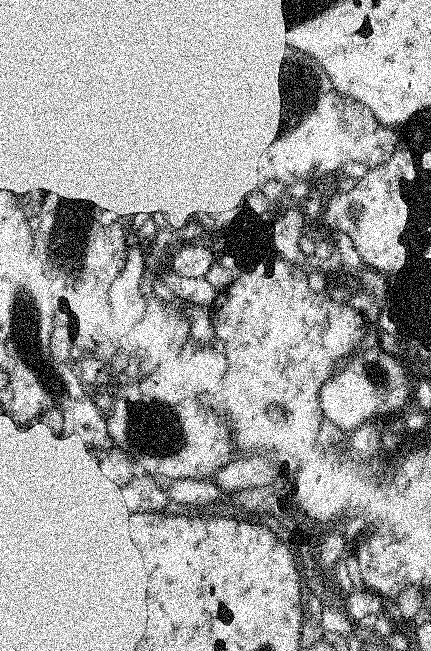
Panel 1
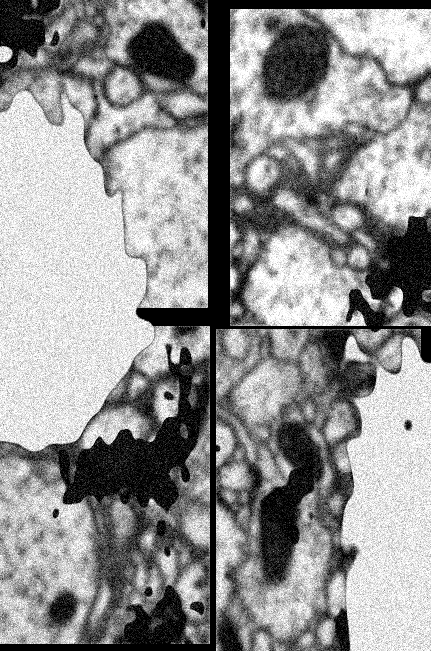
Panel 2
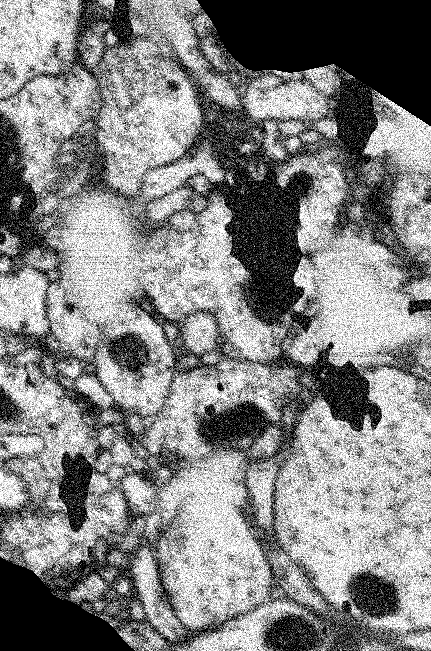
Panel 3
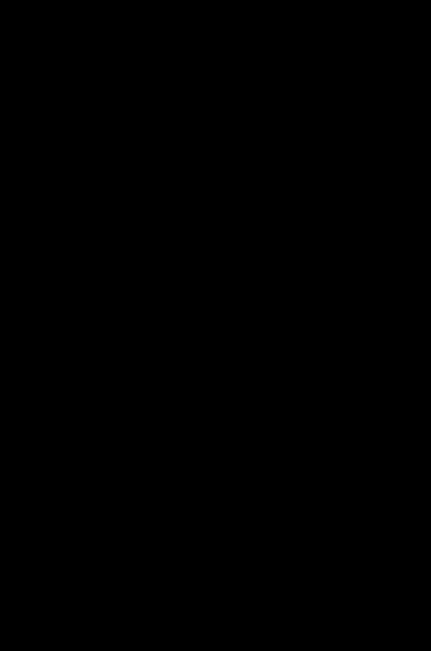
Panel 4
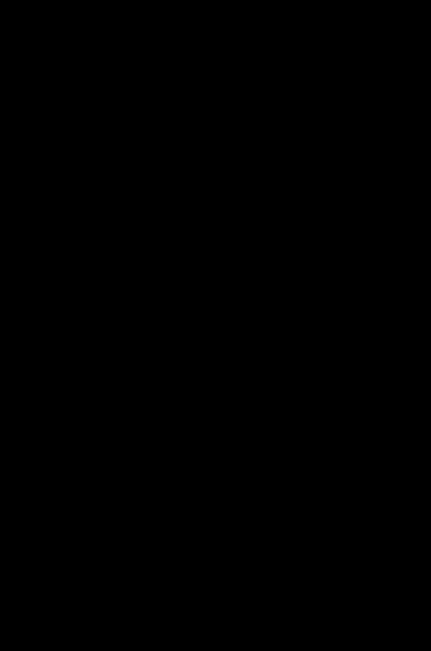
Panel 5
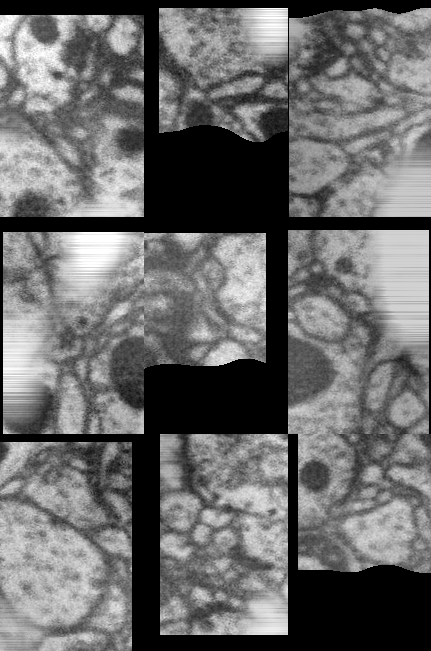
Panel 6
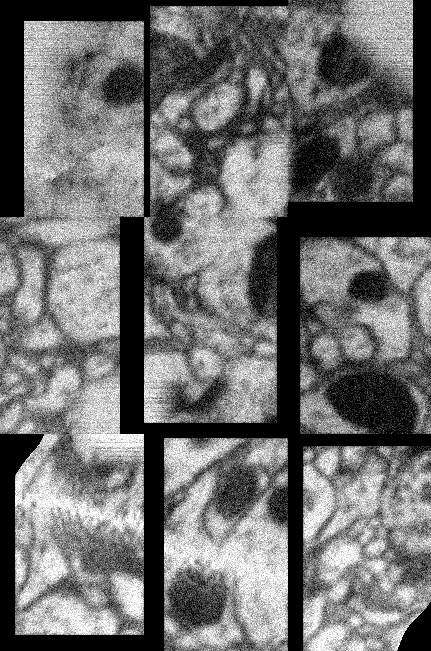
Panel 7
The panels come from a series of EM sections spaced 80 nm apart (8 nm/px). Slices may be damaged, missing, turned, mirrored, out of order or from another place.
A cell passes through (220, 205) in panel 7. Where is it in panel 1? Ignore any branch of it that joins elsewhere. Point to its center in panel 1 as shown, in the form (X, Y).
(190, 262)

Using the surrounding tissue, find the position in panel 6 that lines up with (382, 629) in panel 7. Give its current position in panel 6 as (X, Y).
(385, 36)

